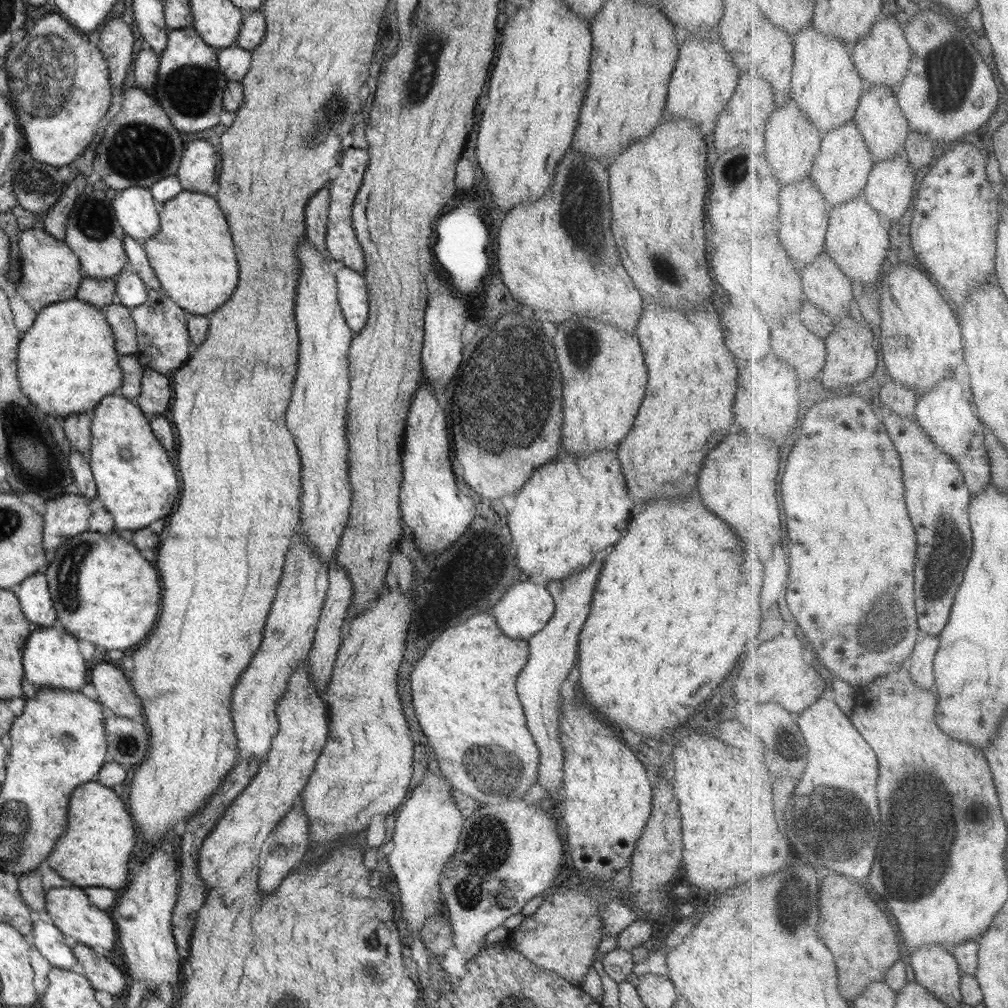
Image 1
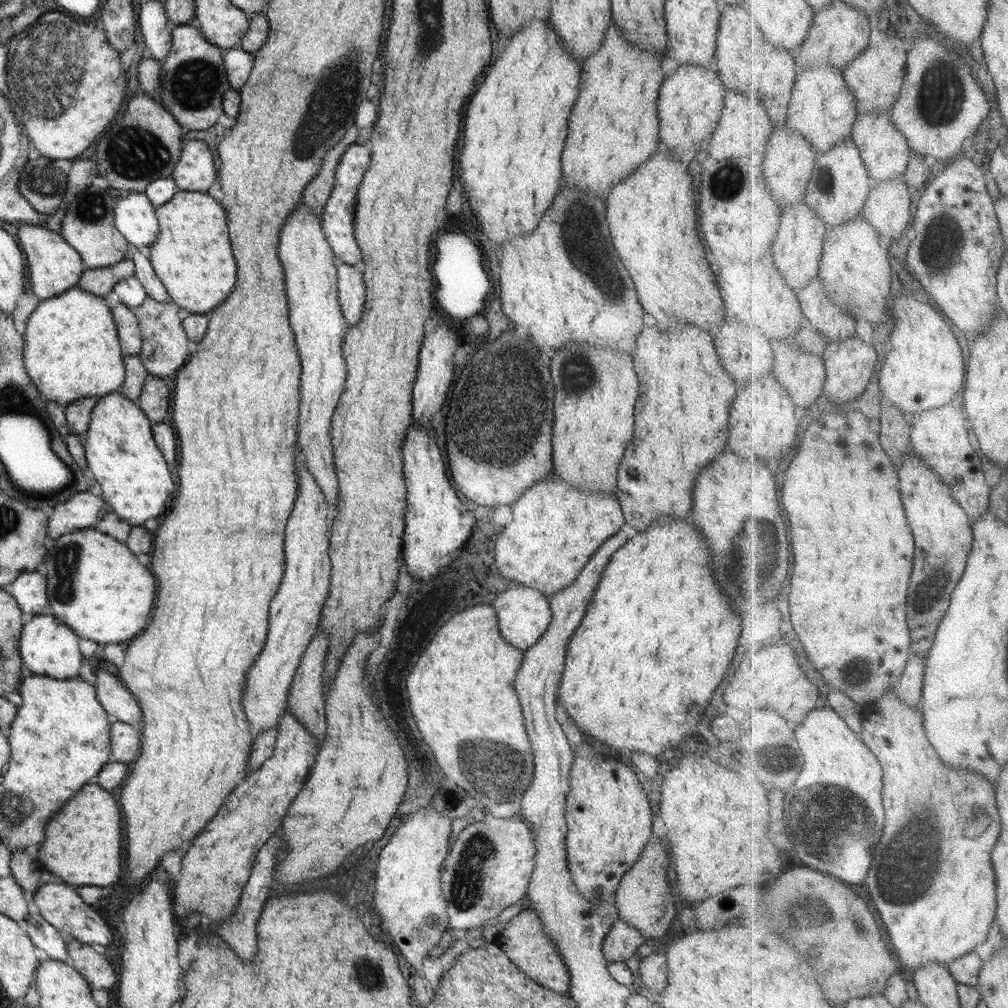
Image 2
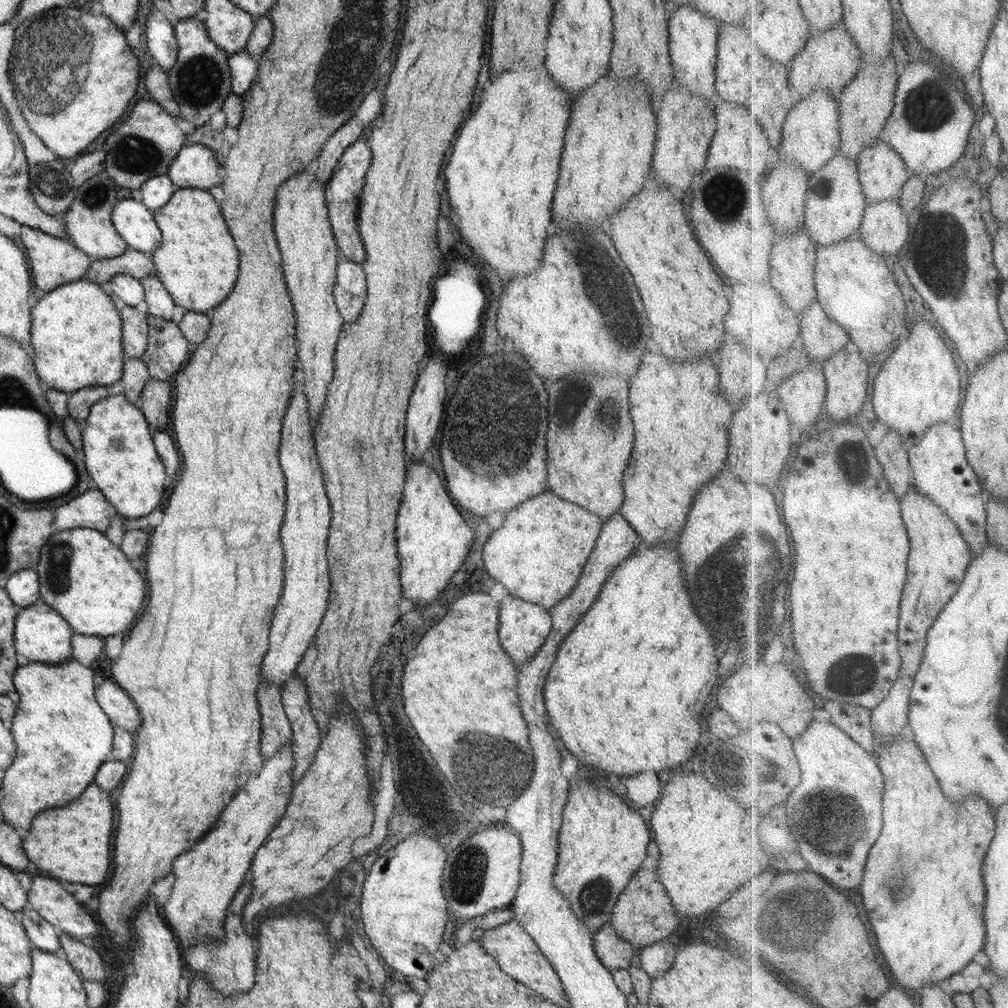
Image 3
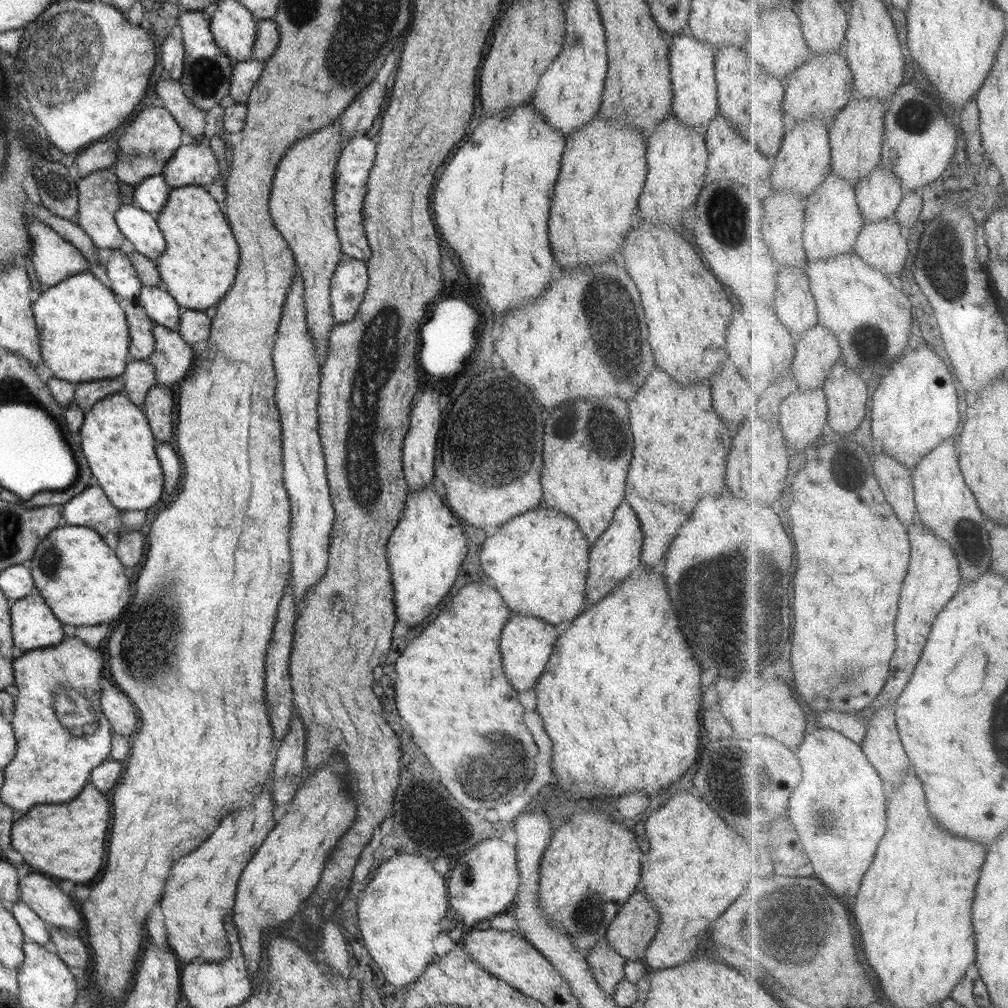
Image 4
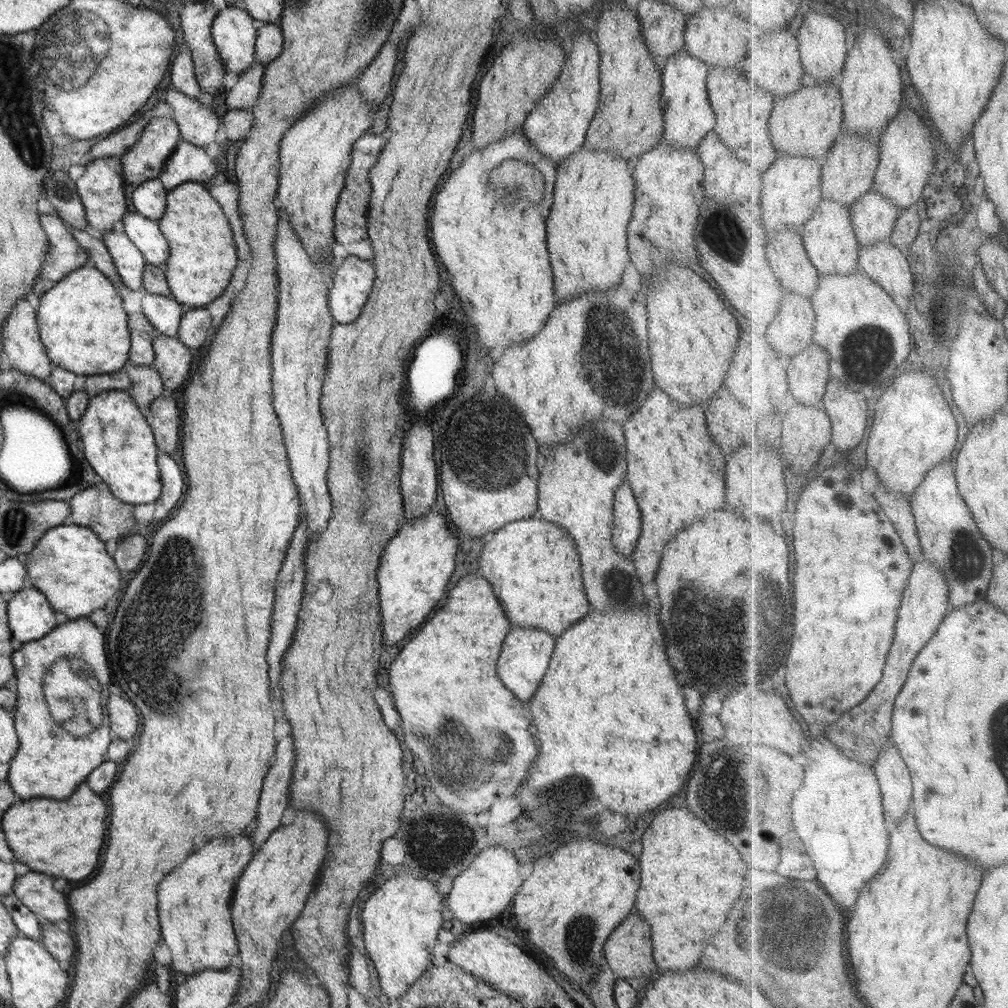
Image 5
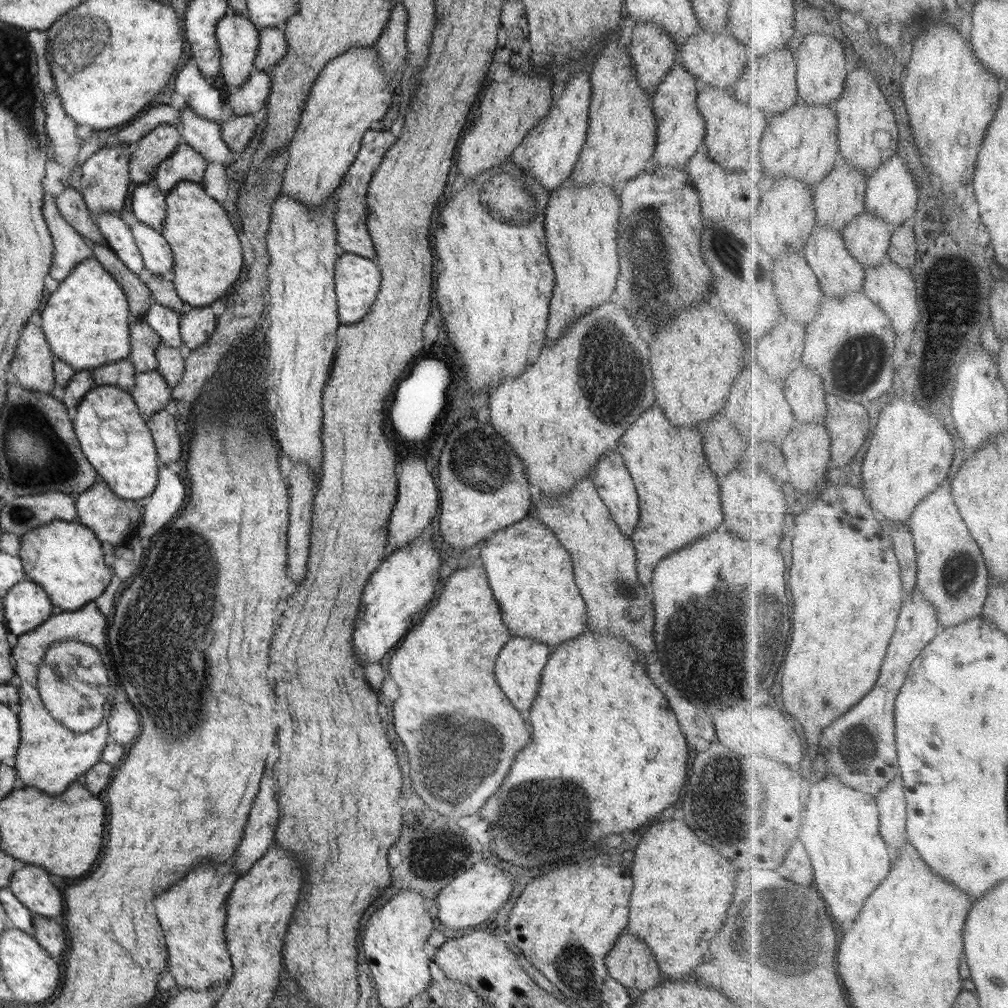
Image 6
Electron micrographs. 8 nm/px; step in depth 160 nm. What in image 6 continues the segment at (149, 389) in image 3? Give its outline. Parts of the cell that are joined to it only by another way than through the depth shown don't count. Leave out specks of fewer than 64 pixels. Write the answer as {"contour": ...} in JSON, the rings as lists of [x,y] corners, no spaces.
{"contour":[[[171,408],[145,418],[155,442],[158,459],[164,465],[178,461],[182,456],[182,439],[179,437],[180,425]]]}

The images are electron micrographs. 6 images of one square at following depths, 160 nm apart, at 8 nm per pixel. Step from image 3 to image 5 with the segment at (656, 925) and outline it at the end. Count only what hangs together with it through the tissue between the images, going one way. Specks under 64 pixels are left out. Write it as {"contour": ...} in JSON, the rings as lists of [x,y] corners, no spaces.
{"contour":[[[632,912],[613,931],[603,947],[605,965],[610,967],[618,979],[641,978],[646,982],[659,972],[653,958],[649,923],[638,913]]]}

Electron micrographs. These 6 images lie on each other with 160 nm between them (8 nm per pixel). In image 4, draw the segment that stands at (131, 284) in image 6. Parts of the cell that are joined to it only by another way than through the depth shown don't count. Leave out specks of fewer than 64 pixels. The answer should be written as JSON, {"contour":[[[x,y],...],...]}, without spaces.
{"contour":[[[30,206],[29,215],[41,221],[44,220],[50,228],[53,228],[60,236],[63,236],[64,240],[67,240],[67,242],[70,242],[78,249],[86,257],[90,265],[98,264],[98,248],[92,244],[92,238],[86,234],[85,230],[78,223],[74,224],[69,220],[49,213],[45,207],[39,207],[38,211],[41,212],[38,214],[37,212],[34,214],[33,211],[33,206]]]}

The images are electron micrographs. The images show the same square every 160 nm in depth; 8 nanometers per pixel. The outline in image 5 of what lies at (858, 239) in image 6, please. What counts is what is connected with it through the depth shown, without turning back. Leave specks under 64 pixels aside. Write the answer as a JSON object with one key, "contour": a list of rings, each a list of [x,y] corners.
{"contour":[[[873,189],[851,206],[856,234],[863,246],[886,242],[895,233],[903,208]]]}

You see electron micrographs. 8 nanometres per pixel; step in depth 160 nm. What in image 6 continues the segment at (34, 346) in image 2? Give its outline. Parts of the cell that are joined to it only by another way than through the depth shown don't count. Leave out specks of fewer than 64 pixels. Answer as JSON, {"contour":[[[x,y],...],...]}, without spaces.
{"contour":[[[96,258],[77,264],[59,284],[41,313],[42,330],[54,356],[65,360],[77,373],[64,387],[62,402],[77,407],[82,398],[96,384],[90,371],[129,357],[131,351],[129,321],[131,312],[122,287]]]}

